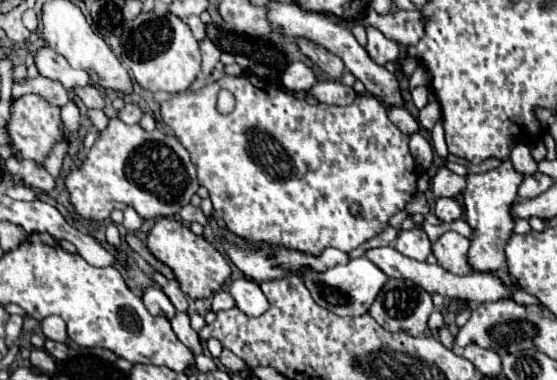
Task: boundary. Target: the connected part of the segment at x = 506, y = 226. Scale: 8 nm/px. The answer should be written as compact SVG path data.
M504 161L498 169L494 171L486 171L486 173L474 173L466 177L466 189L464 189L464 211L466 211L466 221L476 229L474 237L470 239L470 263L474 267L474 271L488 271L494 275L500 275L500 279L504 279L504 283L512 285L514 289L514 301L516 303L524 303L524 305L538 305L540 301L534 295L528 295L526 291L522 291L520 287L516 287L508 275L508 267L506 267L506 259L504 259L504 243L510 239L510 231L514 227L512 215L510 215L510 205L518 199L516 191L518 185L522 183L522 175L514 171L511 161Z

